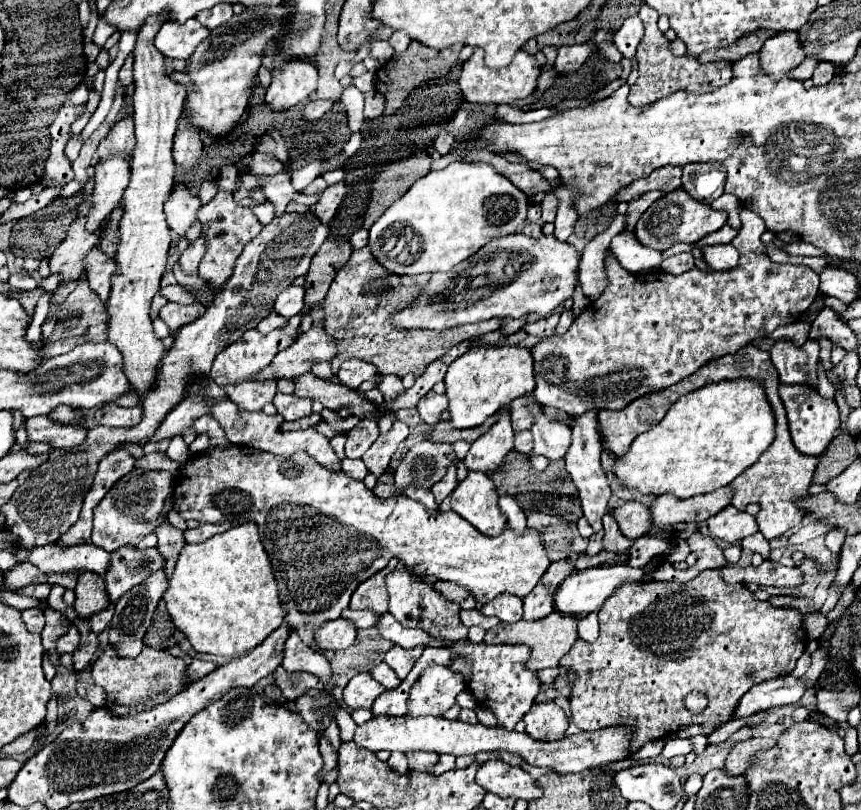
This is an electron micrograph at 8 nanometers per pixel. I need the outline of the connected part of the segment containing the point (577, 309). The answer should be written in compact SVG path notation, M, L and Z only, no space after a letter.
M578 281L575 287L575 291L573 294L573 318L576 319L588 305L590 305L590 301L586 299L586 297L583 294L582 287L580 282Z

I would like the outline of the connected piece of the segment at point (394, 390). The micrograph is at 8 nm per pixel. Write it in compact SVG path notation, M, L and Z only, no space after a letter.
M379 375L379 382L376 387L384 395L384 401L394 401L400 395L404 395L404 387L402 379L398 379L396 375Z

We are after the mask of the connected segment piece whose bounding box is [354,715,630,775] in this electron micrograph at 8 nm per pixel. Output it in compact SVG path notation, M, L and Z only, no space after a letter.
M376 715L370 721L358 725L354 743L362 749L368 751L434 751L438 755L474 755L478 751L510 751L520 755L526 763L540 767L540 769L550 769L560 775L568 773L580 773L584 769L600 767L606 763L614 763L620 759L626 759L630 755L630 731L622 727L612 727L606 731L594 731L594 733L578 733L578 735L568 735L560 741L534 741L528 733L518 733L518 731L508 731L500 725L496 727L486 727L486 725L470 725L462 721L448 721L444 717L412 717L412 715L402 715L402 717L392 717L392 715Z

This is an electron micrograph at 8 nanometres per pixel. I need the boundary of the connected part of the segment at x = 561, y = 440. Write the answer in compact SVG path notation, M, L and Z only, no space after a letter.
M532 393L522 395L522 399L524 399L526 409L528 409L530 415L534 417L534 423L532 423L532 429L530 429L532 435L534 435L534 449L532 449L532 453L530 453L528 457L532 457L532 455L544 455L544 457L548 457L548 459L562 459L562 457L566 455L566 447L570 445L570 427L564 425L564 423L558 423L558 421L548 421L548 419L540 413L540 405L534 401Z

